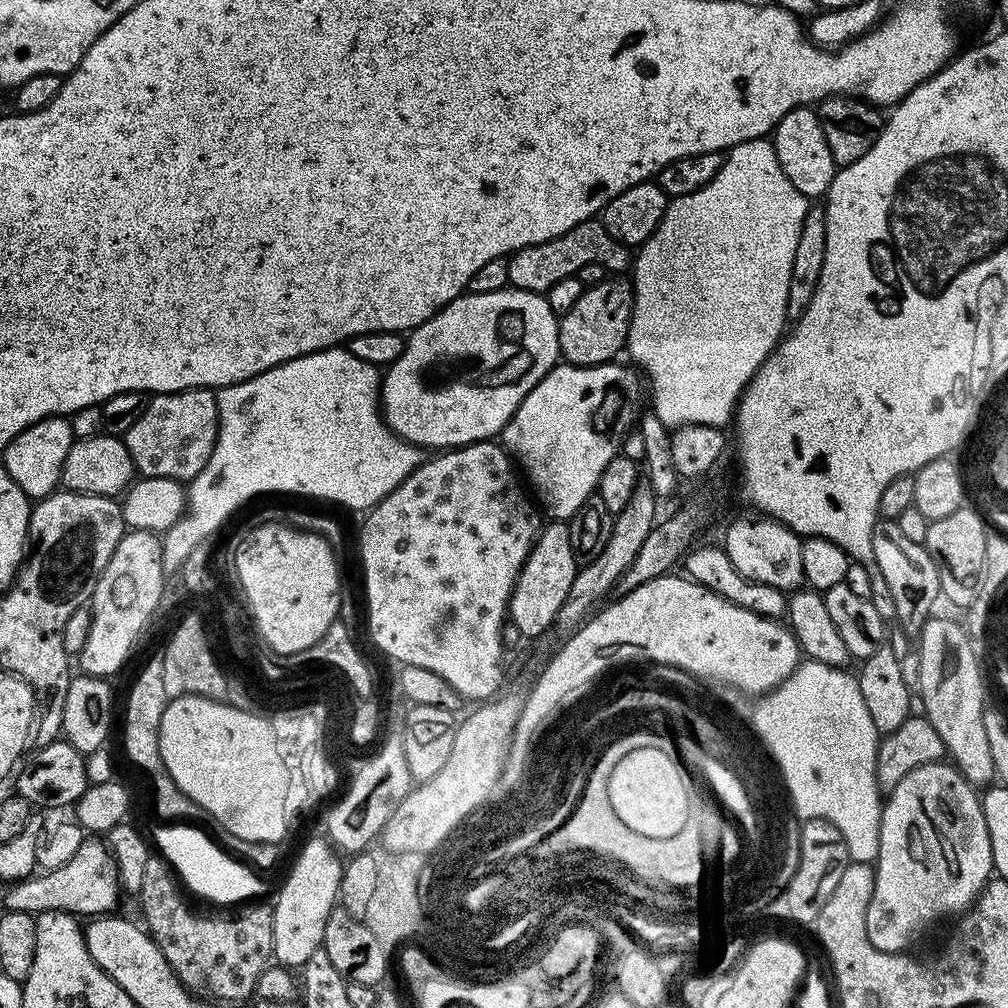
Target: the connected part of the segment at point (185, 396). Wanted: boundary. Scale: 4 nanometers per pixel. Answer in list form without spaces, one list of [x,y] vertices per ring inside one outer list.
[[[188,389],[153,395],[146,412],[122,439],[130,452],[133,467],[143,477],[166,477],[190,482],[209,461],[216,445],[218,428],[215,393],[211,389]]]

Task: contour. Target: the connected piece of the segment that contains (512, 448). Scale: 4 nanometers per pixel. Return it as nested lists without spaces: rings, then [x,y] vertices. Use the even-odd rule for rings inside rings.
[[[567,362],[557,363],[555,368],[545,374],[542,382],[538,382],[538,386],[530,390],[530,394],[522,398],[518,410],[514,410],[510,422],[503,430],[503,447],[522,472],[524,467],[523,475],[526,480],[528,475],[527,483],[530,488],[532,483],[531,491],[535,499],[542,508],[544,503],[543,511],[548,511],[552,520],[568,522],[593,499],[606,466],[610,466],[612,459],[621,451],[621,441],[630,428],[628,423],[637,419],[636,407],[640,404],[642,376],[635,367],[620,363],[595,364],[593,368],[580,368]]]

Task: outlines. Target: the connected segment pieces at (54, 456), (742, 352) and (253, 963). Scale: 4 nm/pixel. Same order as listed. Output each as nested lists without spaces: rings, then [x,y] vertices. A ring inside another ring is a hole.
[[[47,416],[37,424],[32,424],[18,438],[14,438],[2,450],[2,467],[18,482],[18,486],[33,501],[39,502],[45,496],[51,496],[61,487],[62,466],[66,462],[66,454],[70,454],[70,446],[74,437],[71,419],[63,416]]]
[[[771,139],[747,140],[727,149],[722,170],[702,190],[694,194],[677,196],[669,203],[666,214],[652,237],[639,245],[634,256],[634,267],[630,272],[632,285],[632,317],[626,345],[626,356],[642,373],[643,379],[652,387],[651,411],[656,414],[668,430],[679,430],[694,424],[724,428],[733,419],[740,395],[747,388],[750,378],[760,369],[762,362],[775,350],[785,335],[788,319],[788,295],[790,294],[790,266],[794,266],[794,250],[798,247],[798,234],[802,234],[802,222],[810,207],[809,197],[790,183],[790,178],[778,166],[776,151]]]
[[[159,854],[148,857],[138,899],[140,899],[140,912],[144,915],[143,927],[155,944],[160,947],[166,962],[170,962],[174,974],[189,992],[209,1002],[229,1000],[232,1004],[246,999],[248,995],[251,997],[255,993],[258,978],[273,959],[274,914],[271,903],[248,902],[243,906],[233,907],[231,910],[217,911],[220,912],[217,916],[211,916],[208,912],[199,912],[198,909],[192,908],[193,901],[186,895],[172,865]]]

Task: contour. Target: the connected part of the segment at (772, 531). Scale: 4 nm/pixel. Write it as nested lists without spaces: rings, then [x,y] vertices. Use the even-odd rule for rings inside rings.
[[[751,514],[736,520],[724,532],[722,547],[734,562],[734,570],[750,582],[766,582],[766,586],[778,586],[785,594],[791,594],[804,584],[802,570],[802,546],[804,540],[771,516]]]

